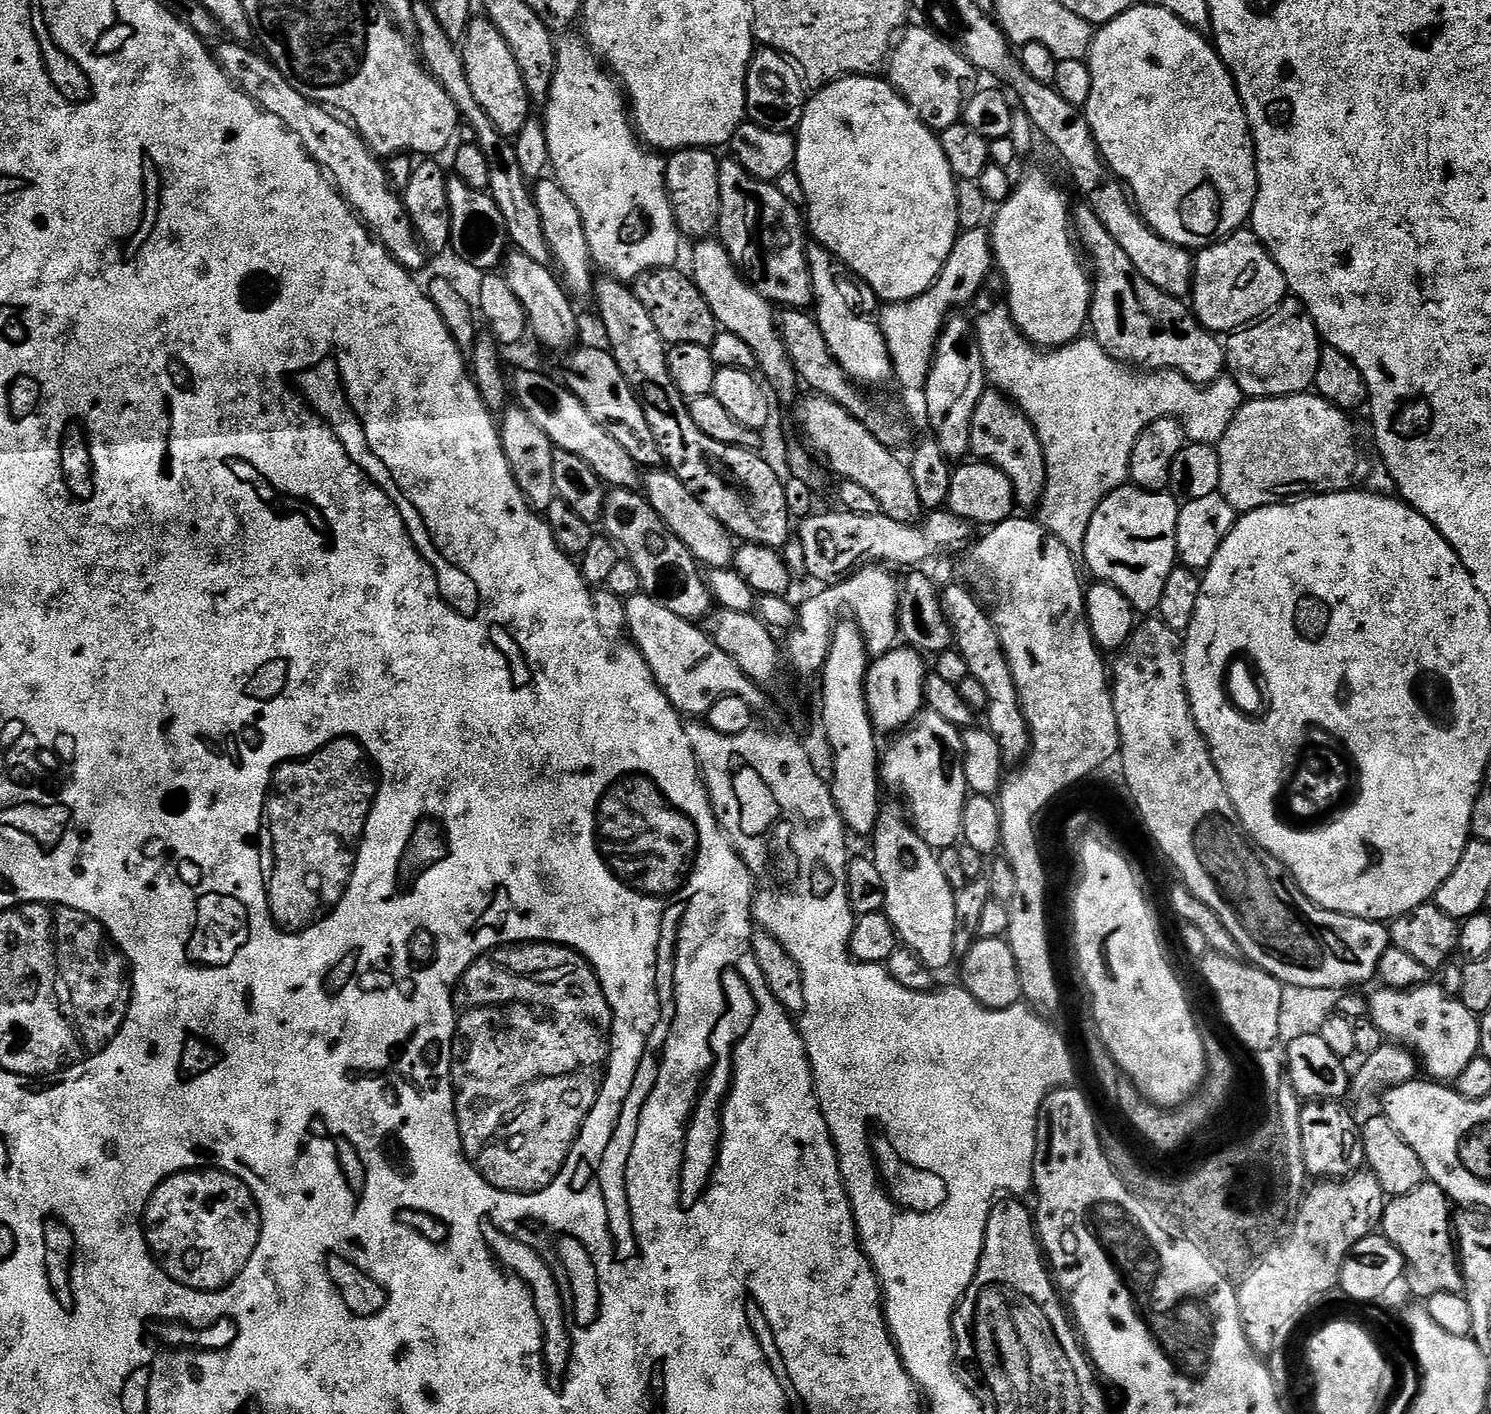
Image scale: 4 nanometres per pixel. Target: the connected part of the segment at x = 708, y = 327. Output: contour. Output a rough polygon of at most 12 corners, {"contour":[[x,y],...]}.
{"contour":[[652,268],[634,291],[671,346],[711,346],[718,325],[687,271]]}

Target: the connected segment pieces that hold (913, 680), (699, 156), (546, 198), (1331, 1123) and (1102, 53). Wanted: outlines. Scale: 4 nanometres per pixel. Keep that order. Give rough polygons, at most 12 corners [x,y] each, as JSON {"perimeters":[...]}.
{"perimeters":[[[897,646],[869,663],[866,702],[877,733],[921,715],[925,657]],[[706,148],[667,157],[676,224],[685,237],[720,227],[720,160]],[[555,178],[535,181],[542,230],[565,289],[594,292],[582,214]],[[1340,1102],[1301,1110],[1309,1177],[1365,1167],[1358,1120]],[[1136,2],[1095,29],[1084,117],[1140,217],[1207,248],[1258,194],[1203,31]]]}

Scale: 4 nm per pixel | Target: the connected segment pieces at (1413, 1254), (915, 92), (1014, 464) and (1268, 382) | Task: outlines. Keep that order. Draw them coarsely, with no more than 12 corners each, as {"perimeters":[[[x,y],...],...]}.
{"perimeters":[[[1448,1195],[1391,1197],[1382,1235],[1421,1298],[1464,1291]],[[931,27],[886,64],[892,87],[941,133],[961,123],[978,72]],[[985,390],[970,452],[1010,478],[1017,509],[1039,509],[1046,458],[1028,417]],[[1299,299],[1237,328],[1226,368],[1248,398],[1304,394],[1322,337]]]}

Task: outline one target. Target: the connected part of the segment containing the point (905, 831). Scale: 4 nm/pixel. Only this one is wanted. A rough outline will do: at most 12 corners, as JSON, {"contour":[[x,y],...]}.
{"contour":[[901,809],[871,855],[899,943],[940,974],[957,959],[956,892]]}

